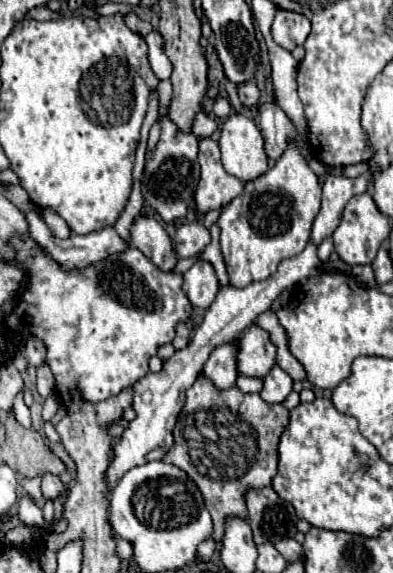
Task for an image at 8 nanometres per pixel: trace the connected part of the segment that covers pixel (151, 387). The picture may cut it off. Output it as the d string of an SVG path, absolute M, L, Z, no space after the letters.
M307 244L307 248L293 256L287 258L279 264L277 272L269 276L267 280L249 284L245 288L235 288L235 286L225 286L219 288L217 298L209 306L203 324L197 328L193 340L189 342L187 348L177 350L171 358L163 362L161 372L149 372L143 376L135 386L133 386L133 404L131 408L135 410L135 418L127 424L127 428L121 434L121 440L113 444L113 456L109 460L109 468L105 474L109 490L113 490L119 482L119 478L129 472L135 466L141 466L149 460L159 460L163 458L171 448L173 448L173 426L177 422L177 416L185 404L185 390L197 380L201 366L209 358L209 352L213 352L215 346L223 346L233 340L233 332L241 332L249 320L255 320L261 312L269 310L271 302L285 290L295 286L297 282L305 282L309 276L315 276L321 268L321 262L317 258L317 246Z

